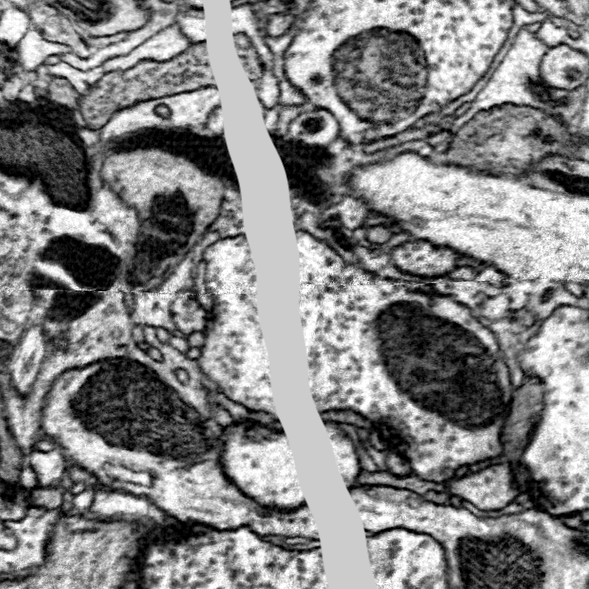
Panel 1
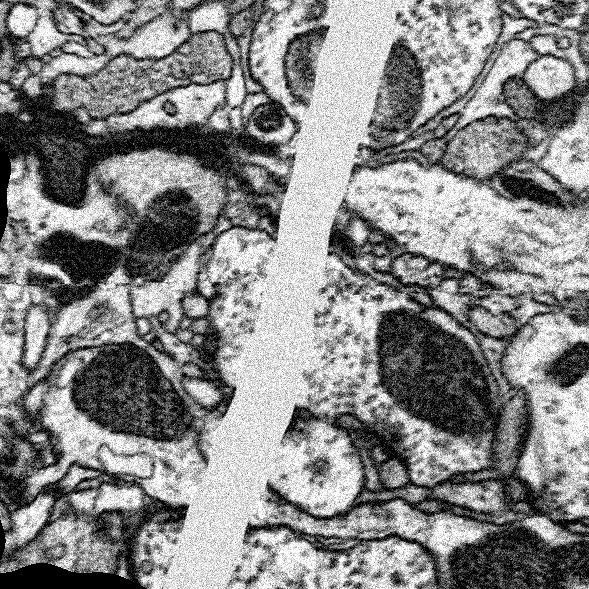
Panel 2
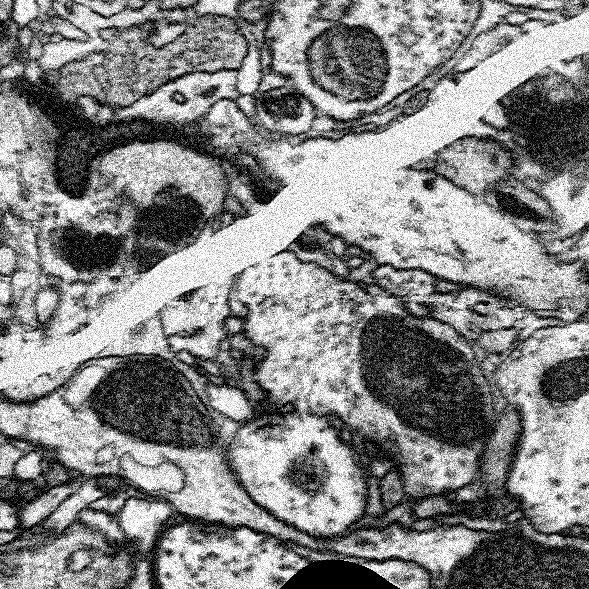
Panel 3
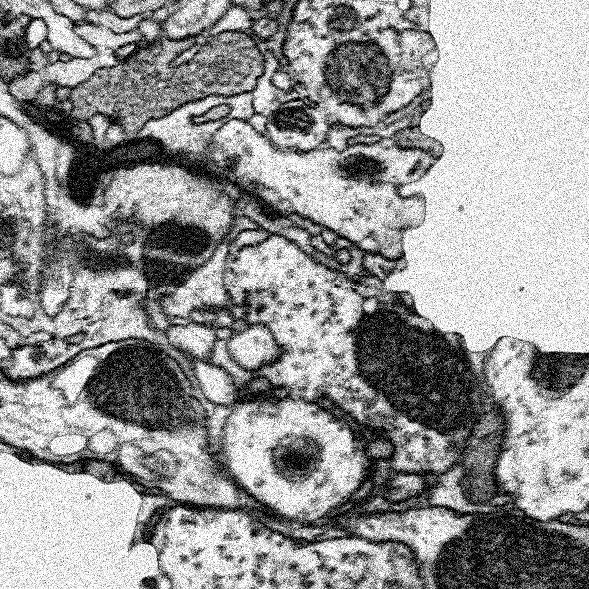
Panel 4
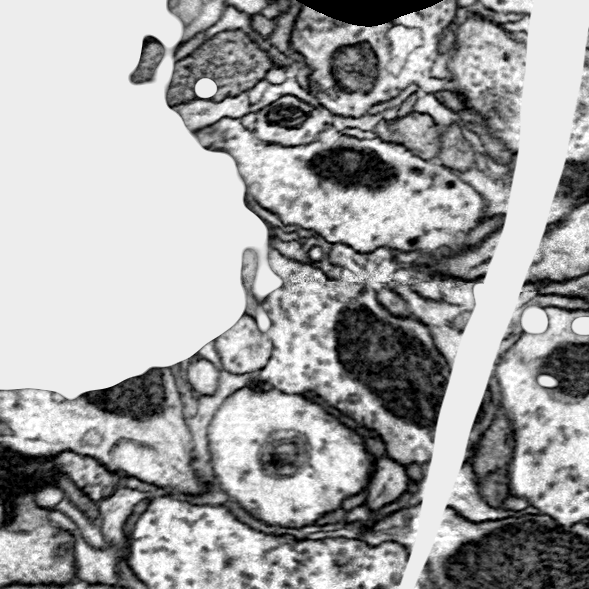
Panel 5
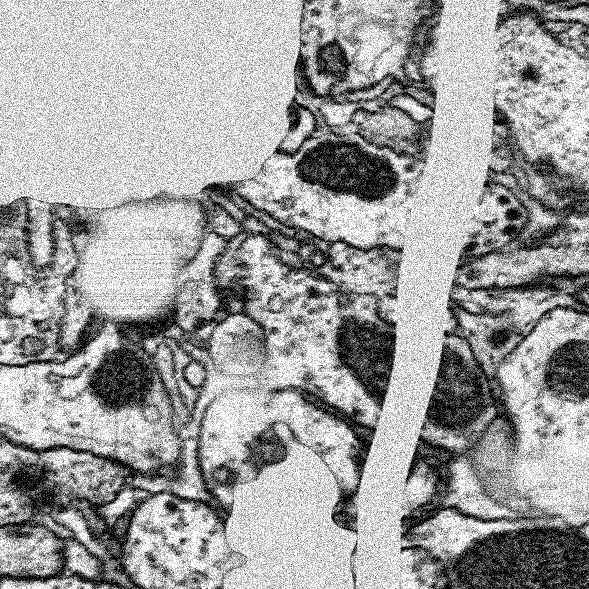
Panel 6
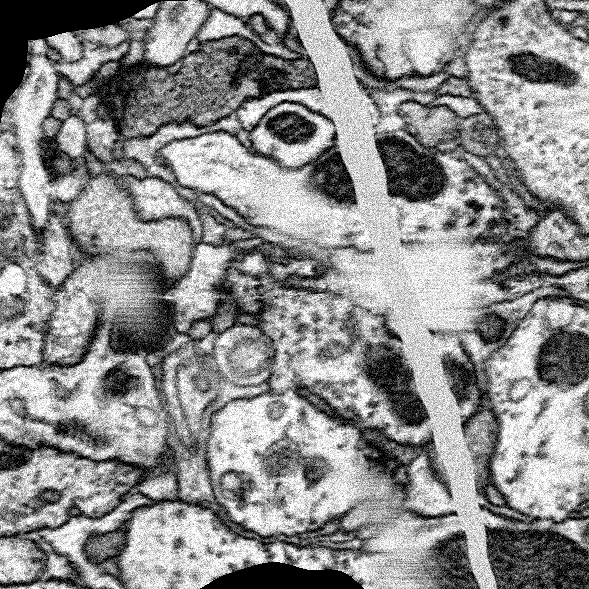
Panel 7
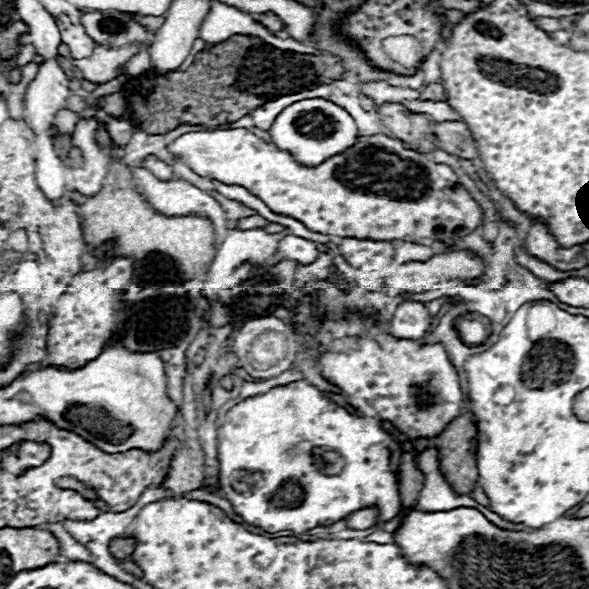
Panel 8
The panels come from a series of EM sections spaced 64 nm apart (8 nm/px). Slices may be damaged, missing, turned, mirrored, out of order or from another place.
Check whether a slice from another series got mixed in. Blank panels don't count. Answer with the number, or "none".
none

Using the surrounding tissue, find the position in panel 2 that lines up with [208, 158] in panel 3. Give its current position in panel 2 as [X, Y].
[204, 173]

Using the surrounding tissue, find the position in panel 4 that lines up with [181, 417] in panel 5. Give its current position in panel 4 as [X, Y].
[193, 420]

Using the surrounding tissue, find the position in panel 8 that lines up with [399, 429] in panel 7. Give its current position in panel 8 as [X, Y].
[412, 424]

